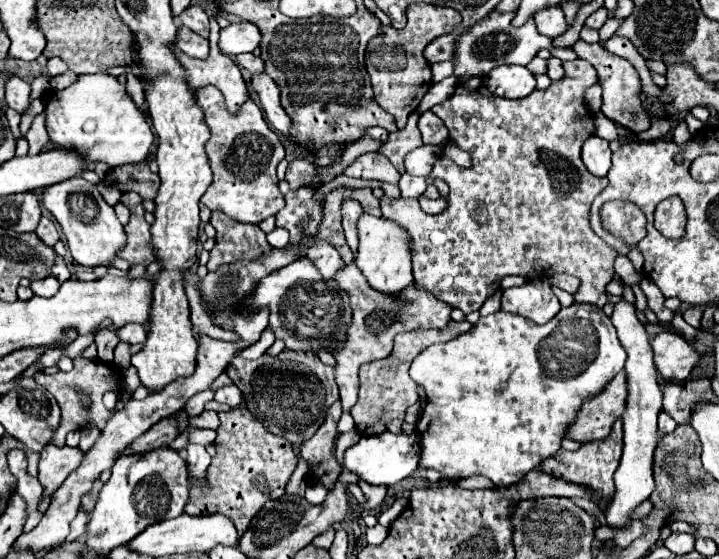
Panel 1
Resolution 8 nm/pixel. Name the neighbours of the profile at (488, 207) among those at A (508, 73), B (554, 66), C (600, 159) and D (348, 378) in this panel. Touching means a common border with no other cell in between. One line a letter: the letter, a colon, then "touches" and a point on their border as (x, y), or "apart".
A: touches (502, 96)
B: touches (562, 76)
C: touches (583, 161)
D: touches (434, 293)

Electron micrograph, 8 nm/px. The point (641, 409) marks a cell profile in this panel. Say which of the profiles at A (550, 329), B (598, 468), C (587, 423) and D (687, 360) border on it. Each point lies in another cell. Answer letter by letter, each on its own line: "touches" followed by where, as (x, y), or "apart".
A: touches (619, 341)
B: touches (619, 459)
C: touches (626, 392)
D: touches (655, 363)

